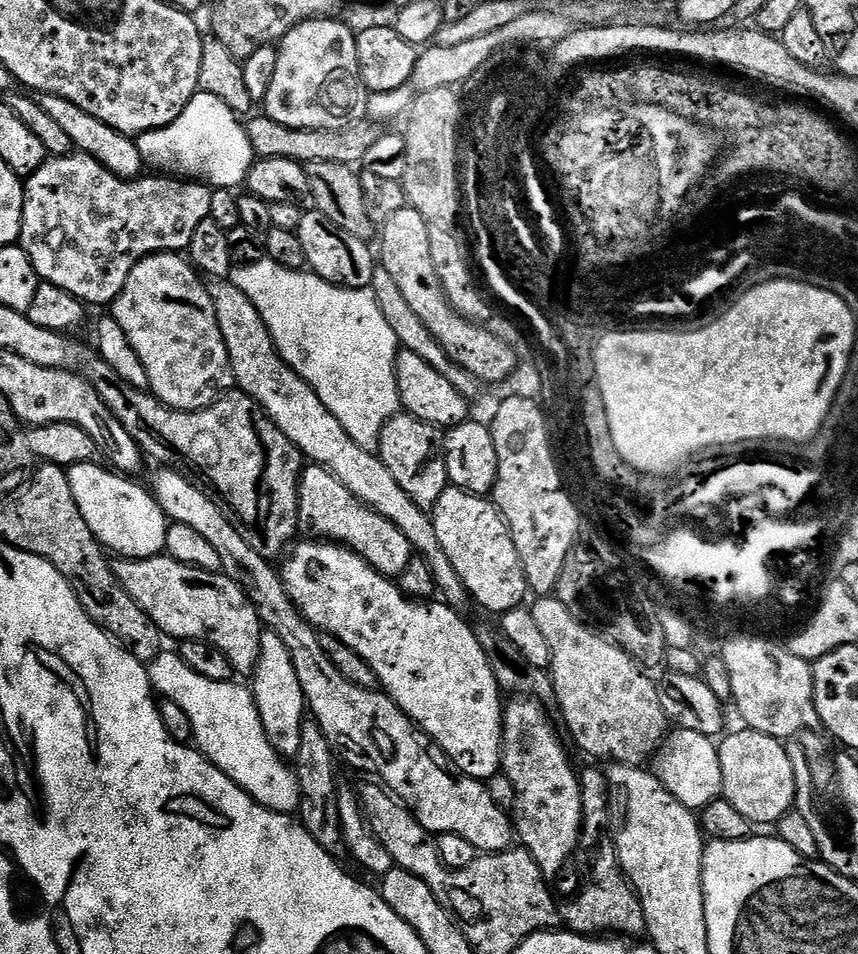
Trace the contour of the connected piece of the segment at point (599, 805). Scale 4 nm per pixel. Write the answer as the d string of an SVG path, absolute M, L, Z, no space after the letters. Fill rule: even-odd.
M588 768L579 773L584 830L580 834L578 861L580 860L580 889L569 904L561 903L560 919L563 927L580 936L603 937L615 934L620 938L640 938L648 931L646 914L642 914L642 902L632 889L632 884L620 869L616 857L616 845L610 831L610 801L608 781L603 771Z

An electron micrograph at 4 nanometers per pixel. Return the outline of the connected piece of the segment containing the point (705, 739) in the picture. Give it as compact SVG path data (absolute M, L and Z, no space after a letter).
M685 728L669 731L650 761L650 771L674 798L692 811L699 811L723 795L722 768L719 747L706 735Z

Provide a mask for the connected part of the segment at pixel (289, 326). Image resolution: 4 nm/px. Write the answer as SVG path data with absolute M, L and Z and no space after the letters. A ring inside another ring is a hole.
M267 258L245 268L233 267L230 283L238 286L254 304L281 358L311 386L318 398L322 398L326 410L338 418L342 430L346 430L358 446L379 449L382 426L401 411L396 385L396 354L401 347L371 287L340 288L311 270L286 270Z

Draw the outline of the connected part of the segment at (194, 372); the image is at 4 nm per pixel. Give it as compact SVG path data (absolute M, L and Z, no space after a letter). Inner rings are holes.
M160 252L136 263L122 294L110 305L111 316L126 330L130 346L146 366L151 395L166 407L185 412L210 407L234 384L212 293L203 282L201 273L183 255Z

